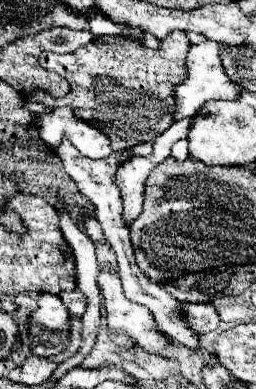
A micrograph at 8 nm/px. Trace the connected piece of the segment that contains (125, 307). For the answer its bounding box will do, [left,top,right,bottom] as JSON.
[97,264,171,354]

